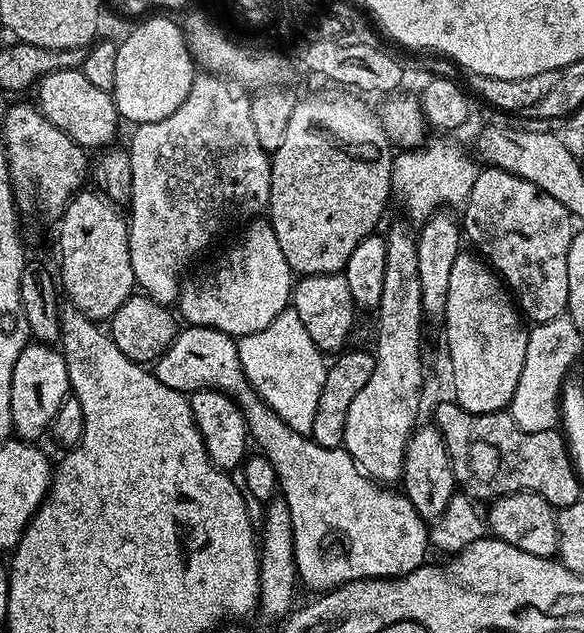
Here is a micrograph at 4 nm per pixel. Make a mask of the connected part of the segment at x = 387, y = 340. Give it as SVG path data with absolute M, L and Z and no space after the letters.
M403 224L394 226L384 237L386 275L382 277L380 318L376 321L376 362L363 378L354 399L350 399L342 442L342 448L352 456L360 470L381 483L396 483L403 478L406 443L421 420L420 400L424 397L420 328L426 324L426 318L422 307L422 282L418 275L417 234L411 224Z

